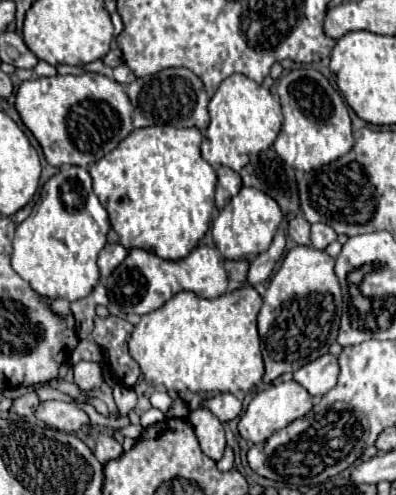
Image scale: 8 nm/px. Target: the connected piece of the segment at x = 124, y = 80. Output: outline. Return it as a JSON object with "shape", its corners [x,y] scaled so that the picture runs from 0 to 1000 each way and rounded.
{"shape":[[[306,127],[306,131],[295,131],[295,135],[285,139],[285,156],[290,156],[290,164],[306,168],[306,172],[326,172],[326,168],[341,160],[336,143],[331,143],[316,127]]]}

